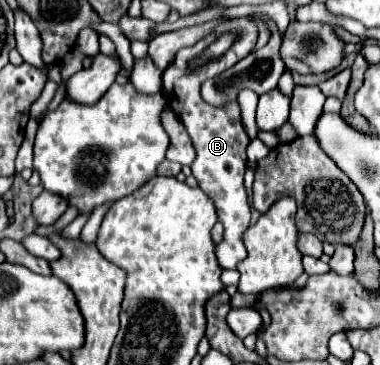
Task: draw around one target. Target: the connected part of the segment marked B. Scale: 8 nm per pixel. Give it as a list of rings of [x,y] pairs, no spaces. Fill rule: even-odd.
[[[245,16],[245,18],[233,18],[227,20],[223,24],[219,24],[215,30],[211,30],[205,38],[201,38],[195,46],[183,48],[175,54],[175,60],[171,62],[171,66],[167,66],[167,70],[163,72],[163,90],[165,90],[165,100],[167,106],[173,108],[173,112],[179,116],[179,120],[185,124],[193,146],[197,150],[195,162],[191,164],[193,176],[199,182],[199,188],[213,200],[215,210],[219,214],[219,222],[225,226],[223,232],[223,240],[215,246],[215,254],[219,258],[219,264],[223,268],[235,268],[245,256],[247,250],[243,246],[241,234],[249,228],[249,218],[251,218],[251,206],[247,202],[247,194],[245,194],[245,186],[243,186],[243,174],[245,174],[245,166],[247,166],[247,156],[245,150],[251,142],[251,138],[245,132],[243,120],[241,120],[241,110],[239,110],[239,102],[227,102],[225,106],[217,108],[217,106],[209,106],[203,98],[201,98],[201,84],[207,78],[215,78],[221,72],[229,70],[231,66],[235,66],[241,58],[245,58],[255,42],[257,42],[257,24]],[[227,30],[241,30],[239,40],[229,48],[229,52],[221,58],[221,64],[207,64],[201,70],[193,72],[193,74],[183,74],[187,70],[187,60],[195,58],[197,54],[201,54],[211,42],[215,42],[219,38],[219,34],[227,32]]]

